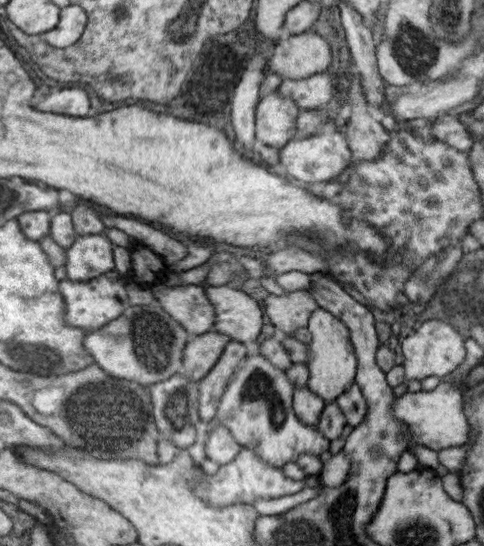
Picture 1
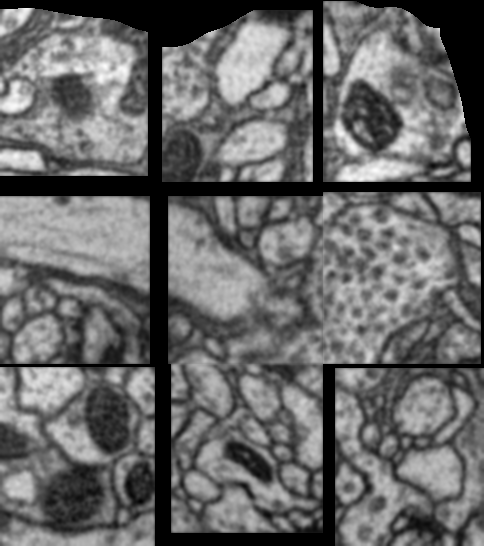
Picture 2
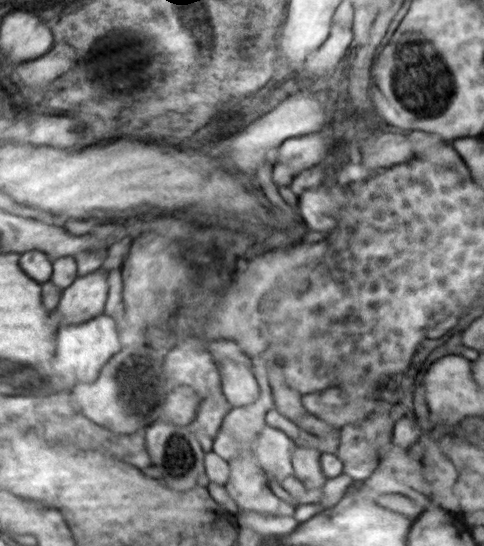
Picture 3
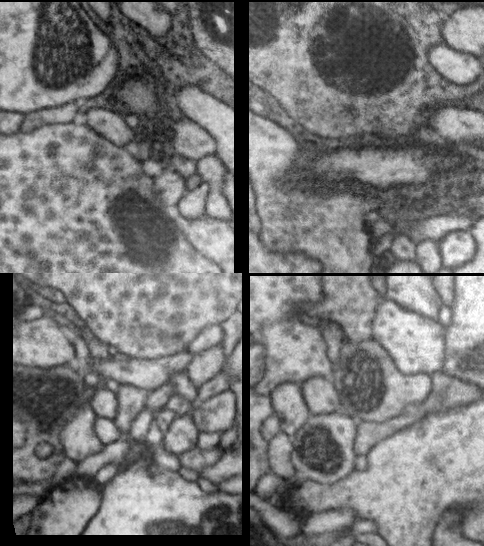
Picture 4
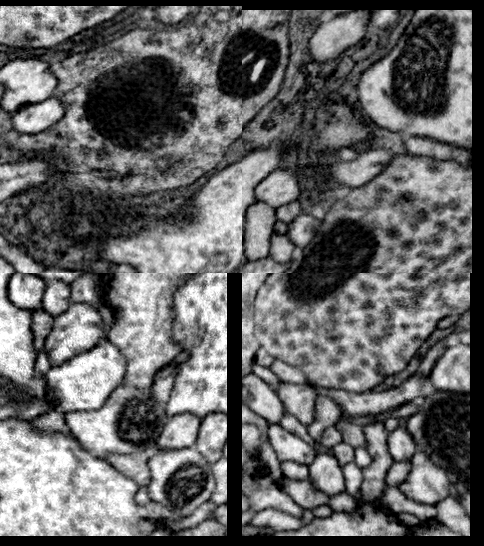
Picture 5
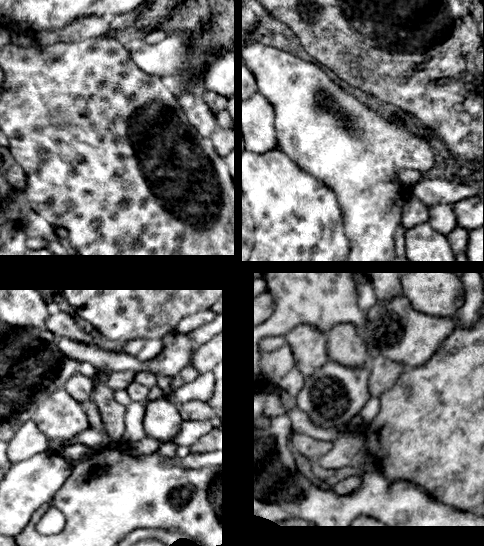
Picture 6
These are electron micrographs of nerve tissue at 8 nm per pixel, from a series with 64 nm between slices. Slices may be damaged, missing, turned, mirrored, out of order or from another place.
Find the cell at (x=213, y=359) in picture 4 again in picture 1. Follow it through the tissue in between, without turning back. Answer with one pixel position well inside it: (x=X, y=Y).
(x=289, y=311)

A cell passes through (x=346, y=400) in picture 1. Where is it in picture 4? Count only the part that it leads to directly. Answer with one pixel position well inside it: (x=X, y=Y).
(x=139, y=425)

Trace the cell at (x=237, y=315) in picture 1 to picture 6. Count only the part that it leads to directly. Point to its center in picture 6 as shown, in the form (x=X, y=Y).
(x=208, y=355)

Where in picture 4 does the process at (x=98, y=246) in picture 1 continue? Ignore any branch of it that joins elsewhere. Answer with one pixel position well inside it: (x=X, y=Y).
(x=405, y=285)

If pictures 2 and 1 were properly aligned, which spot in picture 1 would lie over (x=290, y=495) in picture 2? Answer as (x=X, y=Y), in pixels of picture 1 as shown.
(x=301, y=431)

